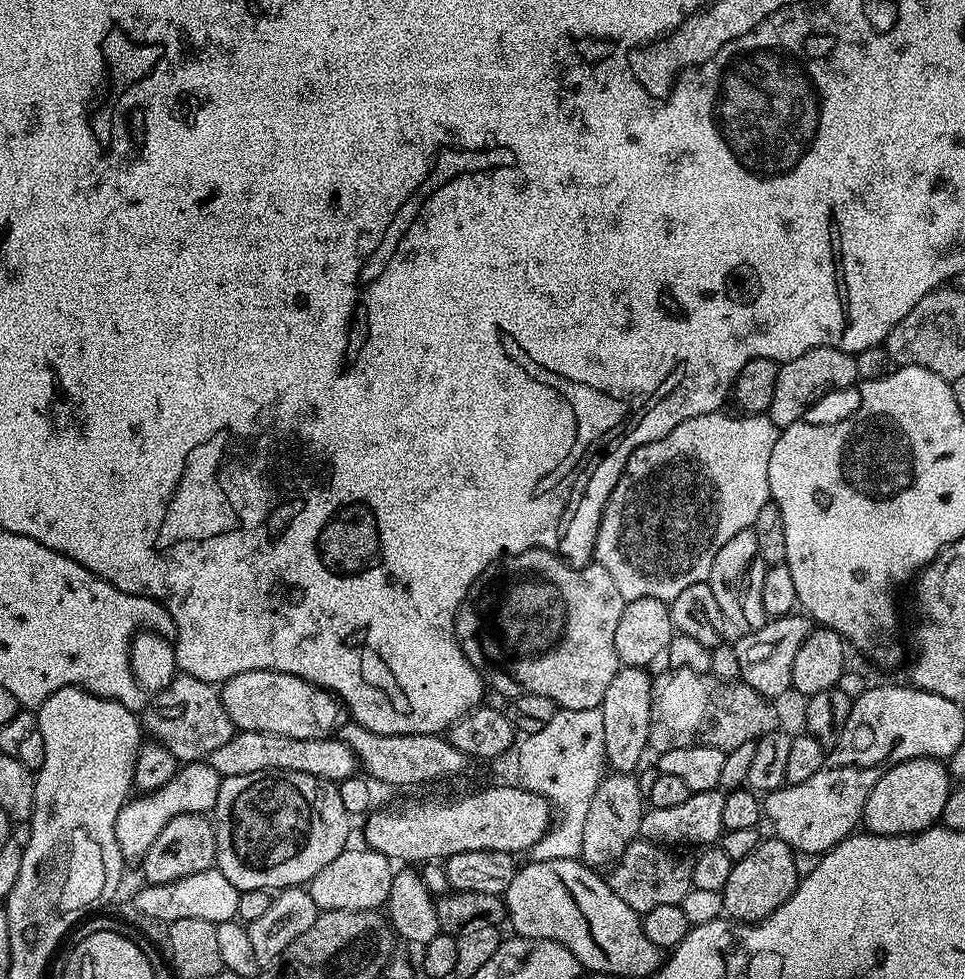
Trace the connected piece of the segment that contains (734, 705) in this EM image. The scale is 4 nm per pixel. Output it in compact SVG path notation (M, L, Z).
M694 670L671 673L665 688L654 692L650 744L656 750L665 746L710 746L725 752L742 746L742 742L755 742L761 736L777 731L781 727L780 716L769 697L758 694L743 682L720 680L714 675L703 676Z

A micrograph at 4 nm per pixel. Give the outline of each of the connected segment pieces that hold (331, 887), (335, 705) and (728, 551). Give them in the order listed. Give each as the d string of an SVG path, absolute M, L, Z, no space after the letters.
M349 846L344 849L334 862L329 862L325 868L318 870L314 878L308 881L306 887L310 898L314 898L320 912L330 910L380 910L387 905L390 886L394 875L393 861L378 854L367 846Z
M250 670L246 674L234 674L234 678L219 685L218 691L233 729L241 732L286 734L286 738L329 738L342 720L342 704L337 697L327 688L317 688L294 674Z
M751 528L742 530L718 550L718 558L714 558L712 572L707 583L712 585L714 598L718 598L718 606L722 610L725 621L741 633L758 630L766 623L762 606L762 578L765 570L764 559L758 554L758 538L754 538Z

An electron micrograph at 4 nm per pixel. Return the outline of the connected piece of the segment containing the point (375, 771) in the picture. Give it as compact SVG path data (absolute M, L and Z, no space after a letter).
M344 722L339 725L338 738L350 746L363 775L377 785L389 784L392 788L408 788L411 784L444 780L447 776L458 775L470 764L469 757L464 756L462 750L455 748L440 734L378 734L374 730L366 730L366 726L361 724Z

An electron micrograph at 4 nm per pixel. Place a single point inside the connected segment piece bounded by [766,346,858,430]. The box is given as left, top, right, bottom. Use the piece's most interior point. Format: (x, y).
(802, 382)

